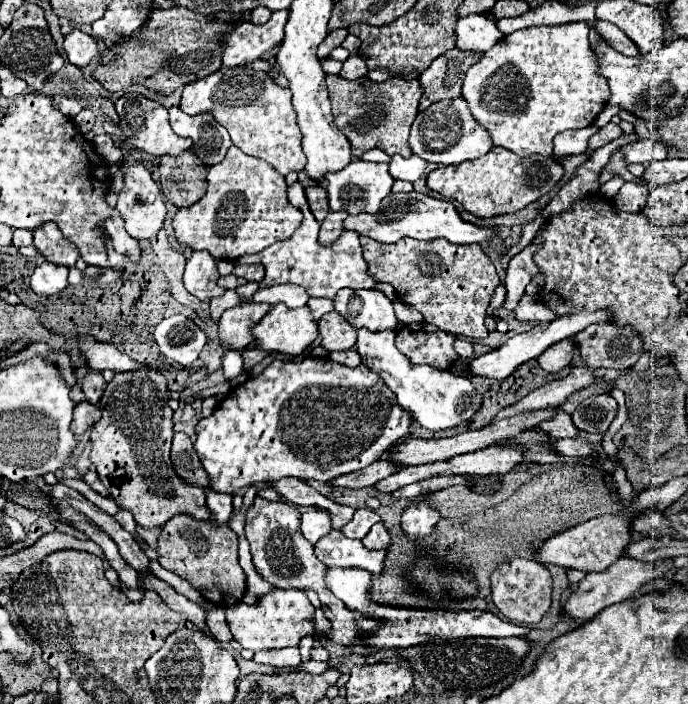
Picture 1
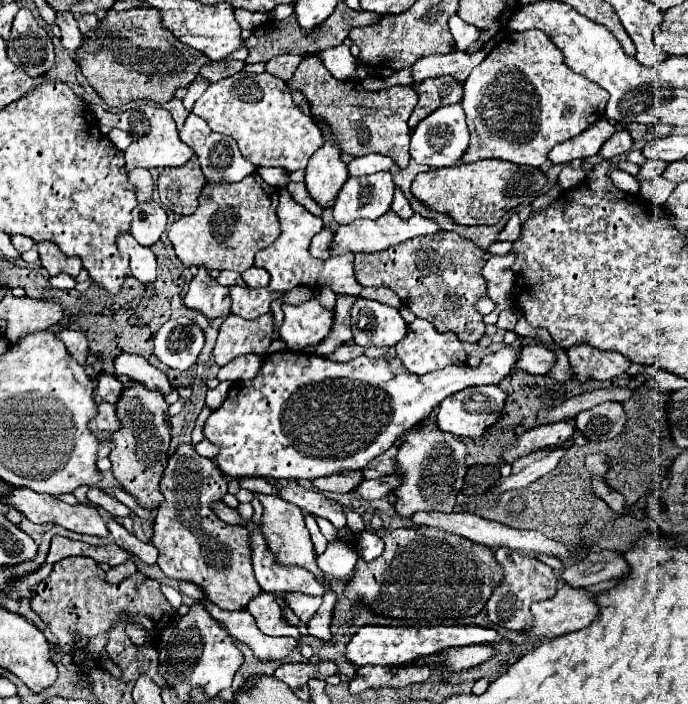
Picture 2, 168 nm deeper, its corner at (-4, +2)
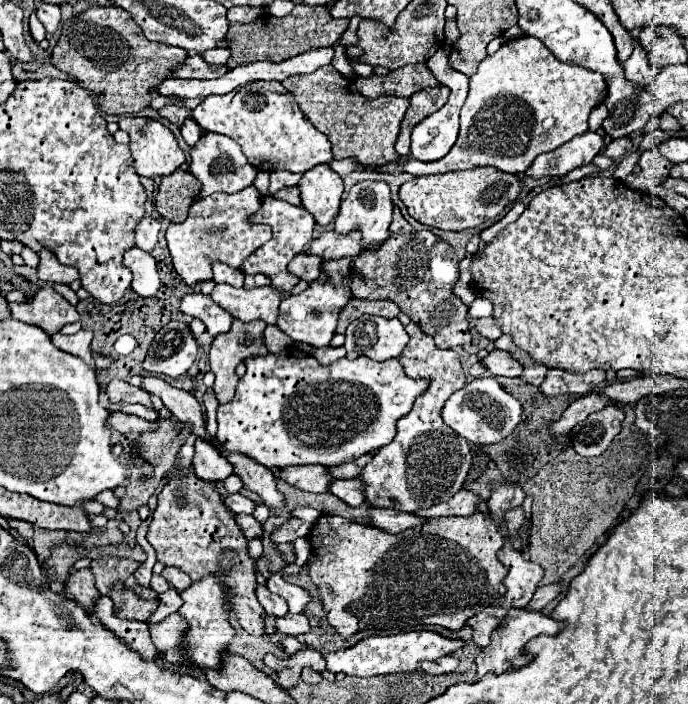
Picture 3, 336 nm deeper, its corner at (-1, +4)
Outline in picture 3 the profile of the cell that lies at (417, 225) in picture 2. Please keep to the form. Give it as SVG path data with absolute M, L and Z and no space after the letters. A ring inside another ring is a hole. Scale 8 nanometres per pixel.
M328 230L324 234L320 234L316 240L312 240L310 254L316 254L324 260L330 258L340 258L340 256L358 256L358 252L362 252L362 234L358 230L348 232L348 234L340 234L334 230Z

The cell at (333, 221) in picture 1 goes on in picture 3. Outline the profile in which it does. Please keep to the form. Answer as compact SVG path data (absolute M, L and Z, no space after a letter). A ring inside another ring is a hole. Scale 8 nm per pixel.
M302 252L302 254L294 256L294 260L288 264L288 270L306 282L314 282L320 274L320 264L322 264L320 256L312 256L308 252Z

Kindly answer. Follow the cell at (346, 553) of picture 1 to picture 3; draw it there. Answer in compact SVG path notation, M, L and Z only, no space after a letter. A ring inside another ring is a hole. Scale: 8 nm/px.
M298 508L298 510L294 510L294 516L306 520L306 522L310 522L310 524L314 524L314 522L322 516L322 512L316 510L316 508Z

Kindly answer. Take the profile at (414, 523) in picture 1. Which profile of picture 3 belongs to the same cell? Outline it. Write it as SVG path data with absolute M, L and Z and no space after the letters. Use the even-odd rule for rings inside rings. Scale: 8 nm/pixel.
M414 322L406 326L406 332L410 342L400 354L404 372L410 378L430 378L432 384L422 396L418 396L410 414L398 420L396 438L374 454L374 460L364 466L360 480L366 484L366 500L372 506L414 512L450 500L464 484L472 454L470 444L440 418L440 410L448 396L454 390L460 390L466 382L458 352L438 348L434 338L426 336Z

